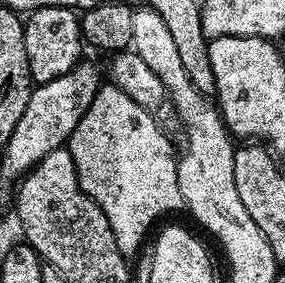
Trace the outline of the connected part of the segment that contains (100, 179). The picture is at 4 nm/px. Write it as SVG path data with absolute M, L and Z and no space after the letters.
M110 83L99 88L93 103L85 111L81 123L77 123L71 136L69 148L81 187L101 207L101 211L105 211L105 219L109 219L113 239L117 239L121 255L128 259L134 258L133 255L138 251L147 228L162 213L184 208L183 196L177 183L177 149L171 144L172 138L166 137L159 130L154 119L141 107L137 107L137 103L133 103L133 99L125 95L125 91Z

